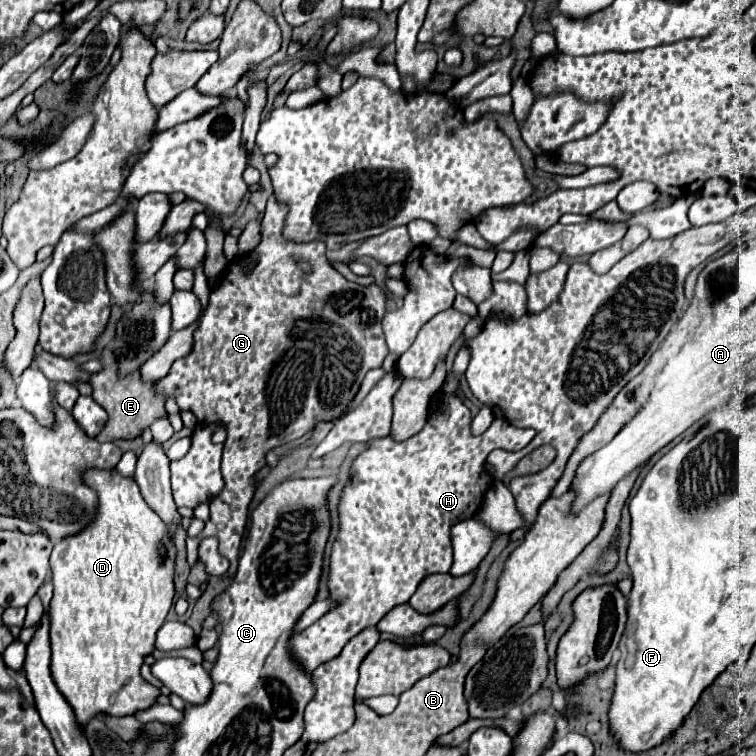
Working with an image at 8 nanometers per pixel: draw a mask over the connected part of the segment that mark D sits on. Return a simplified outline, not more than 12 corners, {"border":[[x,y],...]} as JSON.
{"border":[[89,468],[53,546],[51,676],[79,724],[149,708],[139,674],[177,548],[137,480]]}

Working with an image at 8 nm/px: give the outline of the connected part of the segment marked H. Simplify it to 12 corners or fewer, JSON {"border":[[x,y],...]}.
{"border":[[439,392],[415,436],[351,464],[329,556],[337,604],[289,638],[311,674],[449,572],[491,450],[533,428]]}

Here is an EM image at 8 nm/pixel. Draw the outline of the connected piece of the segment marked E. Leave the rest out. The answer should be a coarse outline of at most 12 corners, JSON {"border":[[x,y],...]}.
{"border":[[113,354],[91,374],[109,420],[97,442],[135,438],[165,416],[165,400],[135,376],[117,380]]}

